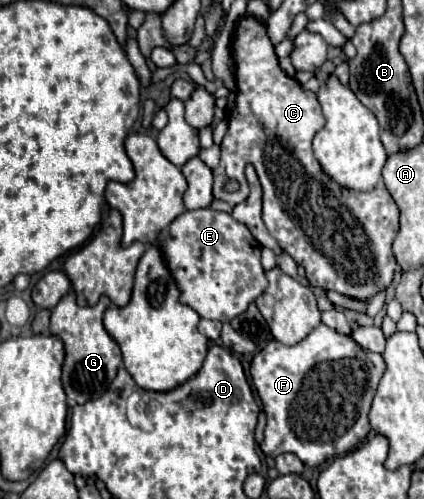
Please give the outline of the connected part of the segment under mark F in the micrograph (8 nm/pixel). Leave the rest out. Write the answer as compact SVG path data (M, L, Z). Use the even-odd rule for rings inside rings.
M323 323L297 345L269 341L251 361L253 385L267 415L261 451L271 457L289 451L309 467L347 453L371 431L367 413L383 371L379 353L363 351L351 337Z

